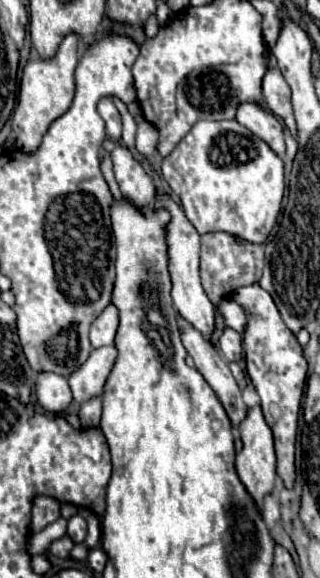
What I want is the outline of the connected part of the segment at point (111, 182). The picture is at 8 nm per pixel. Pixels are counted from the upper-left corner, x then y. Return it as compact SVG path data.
M104 155L104 161L102 161L102 175L104 175L104 179L106 179L106 183L108 183L108 187L110 187L112 195L114 195L114 199L120 199L122 193L120 193L120 189L118 189L116 179L114 179L114 173L112 173L112 161L110 161L108 155Z

